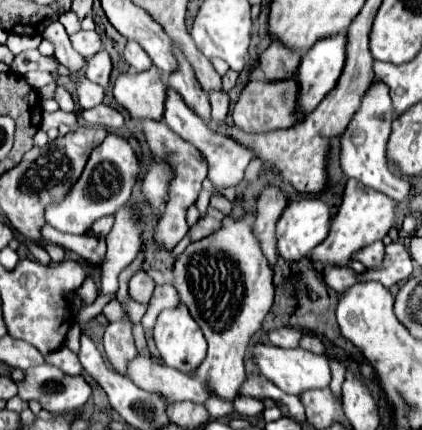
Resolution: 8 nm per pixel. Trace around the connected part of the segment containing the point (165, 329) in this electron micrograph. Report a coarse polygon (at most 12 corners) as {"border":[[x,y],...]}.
{"border":[[185,305],[163,309],[153,329],[169,367],[191,371],[207,341]]}

